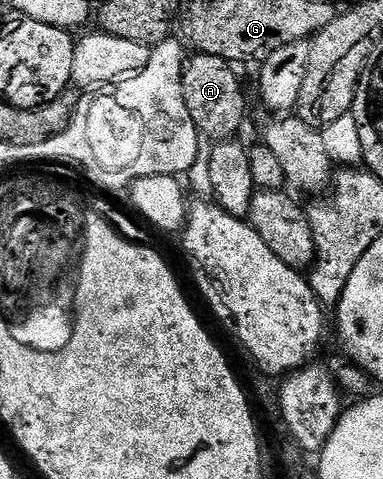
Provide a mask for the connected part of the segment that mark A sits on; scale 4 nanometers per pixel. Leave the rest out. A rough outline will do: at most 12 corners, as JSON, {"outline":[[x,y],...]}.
{"outline":[[197,52],[184,66],[182,99],[197,134],[235,138],[244,93],[232,70]]}

